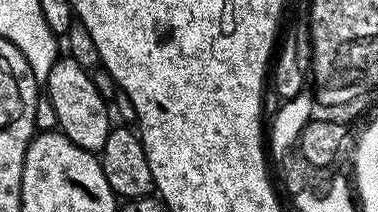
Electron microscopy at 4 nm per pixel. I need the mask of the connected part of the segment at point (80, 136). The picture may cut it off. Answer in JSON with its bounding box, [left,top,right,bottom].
[45,55,113,154]

